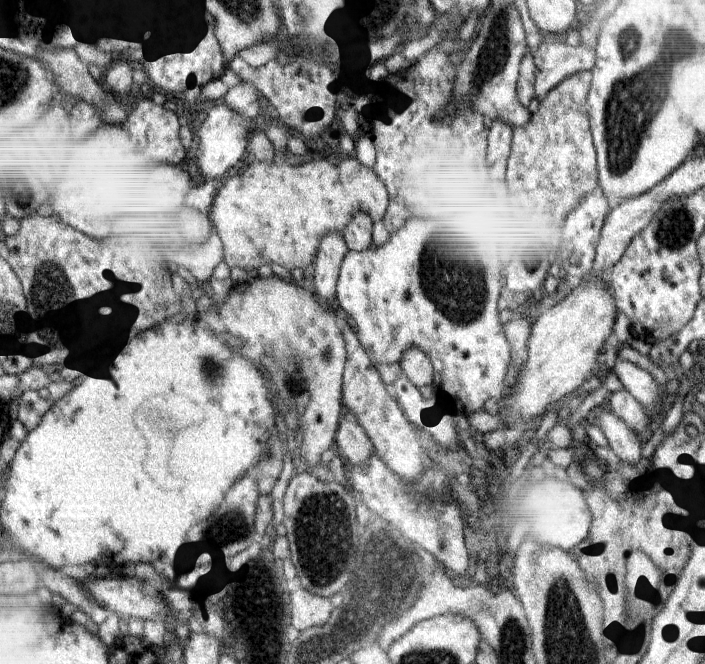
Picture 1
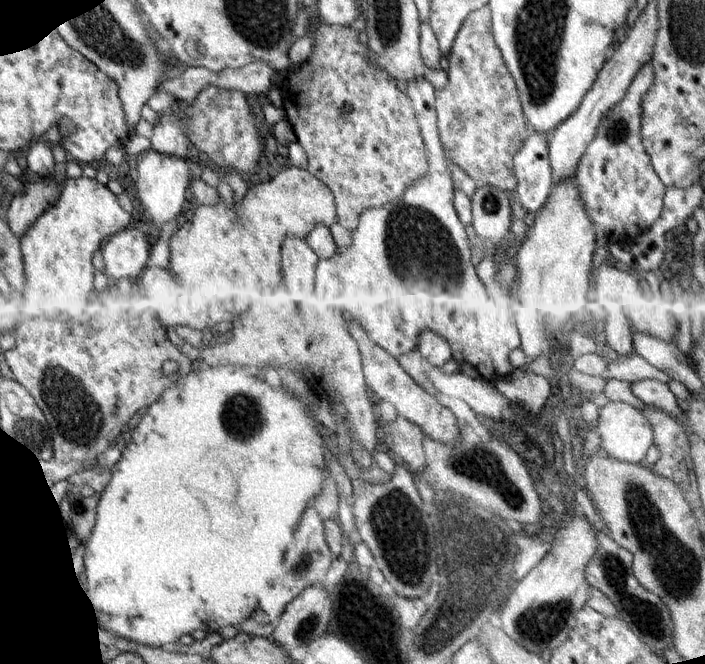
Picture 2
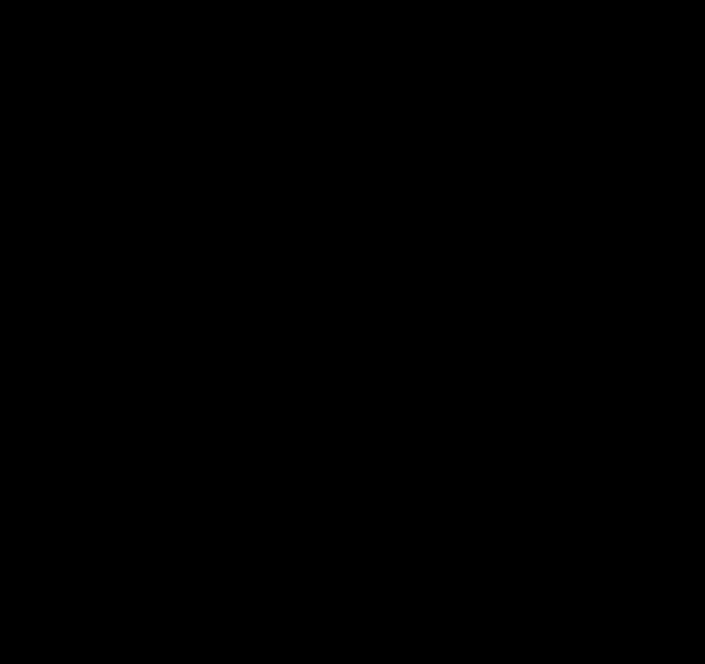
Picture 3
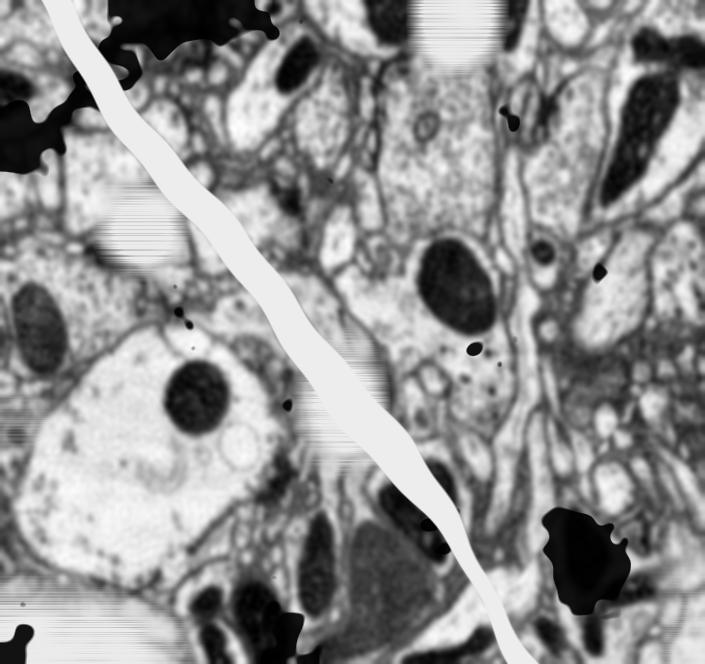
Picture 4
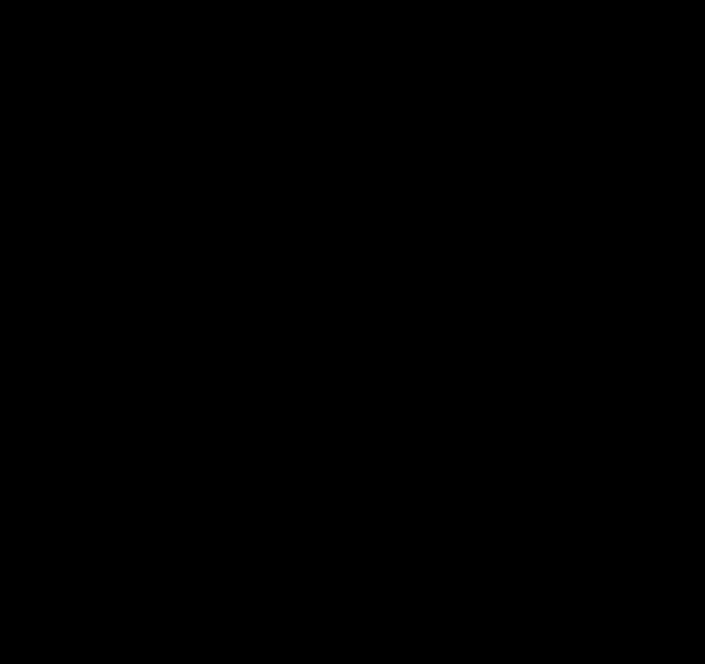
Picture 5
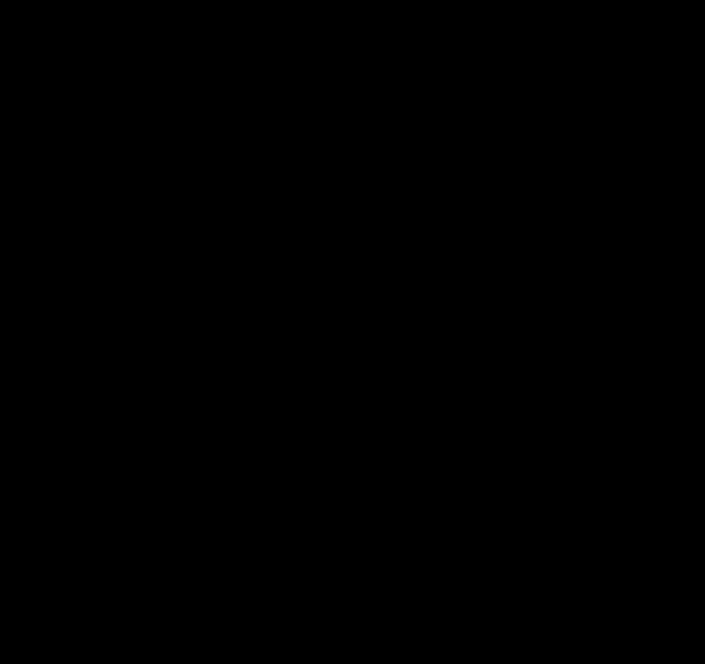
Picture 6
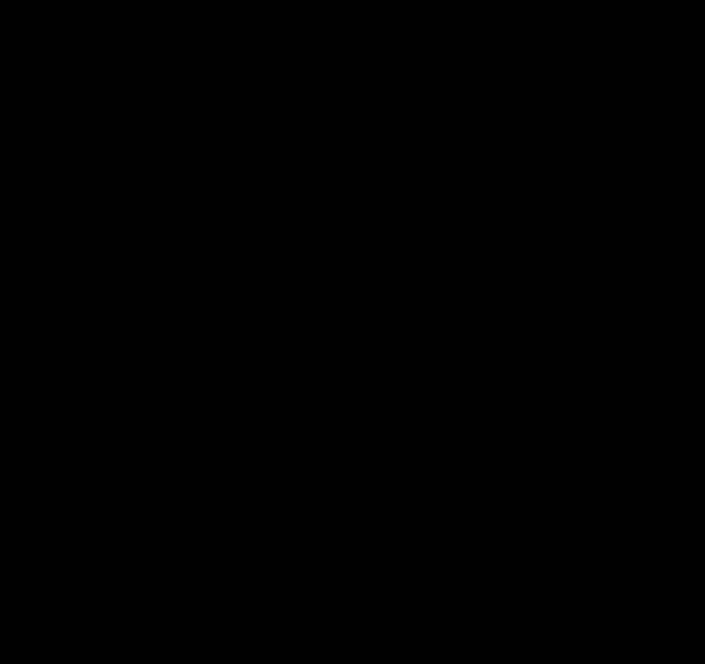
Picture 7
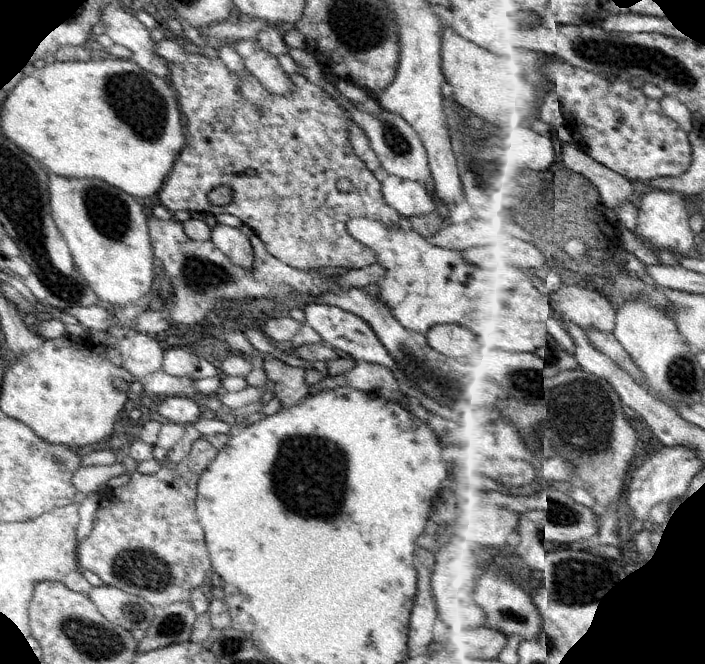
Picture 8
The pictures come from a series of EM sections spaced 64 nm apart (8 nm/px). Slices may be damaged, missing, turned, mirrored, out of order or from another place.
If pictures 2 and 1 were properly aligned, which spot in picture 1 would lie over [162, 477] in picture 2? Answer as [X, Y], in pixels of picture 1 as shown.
[118, 405]

